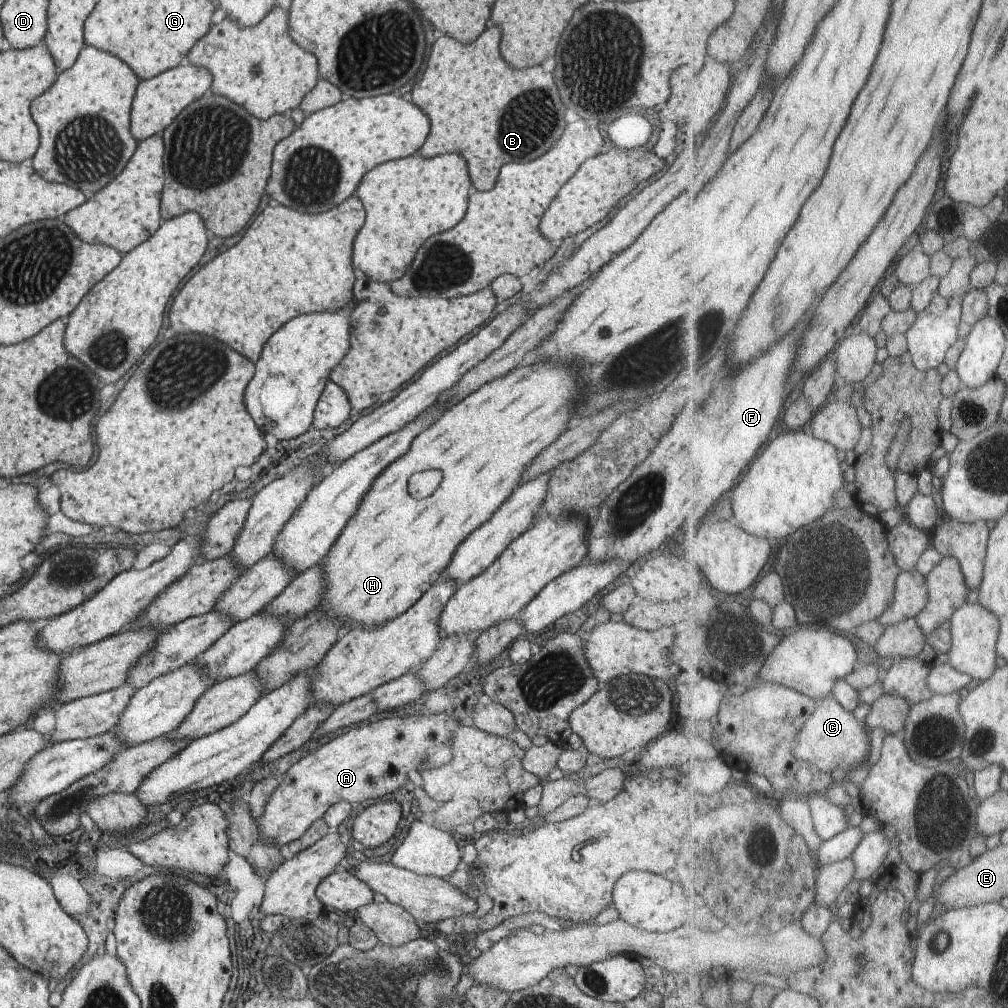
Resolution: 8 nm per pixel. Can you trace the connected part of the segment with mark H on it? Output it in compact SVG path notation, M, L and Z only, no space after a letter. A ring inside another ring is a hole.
M525 361L523 365L512 369L510 373L481 385L475 392L466 396L462 401L455 403L451 408L439 415L428 427L419 431L411 439L407 450L393 462L390 462L371 481L368 489L363 493L355 512L347 519L345 526L333 541L329 552L319 562L323 572L324 589L322 590L322 595L316 608L320 609L331 619L338 619L343 624L341 630L354 629L355 627L364 629L379 627L387 621L394 619L396 616L403 614L405 609L409 608L433 583L441 579L441 574L443 574L443 570L447 566L451 555L455 552L455 549L464 537L467 537L473 530L479 528L479 525L483 524L495 512L495 508L509 496L509 492L517 484L519 474L525 468L525 464L529 462L529 458L533 458L547 444L551 444L559 436L559 432L567 426L569 416L565 414L565 410L569 412L573 394L577 394L577 380L573 378L573 370L567 368L567 366L547 366L547 364L541 364L539 366L539 364L541 364L541 361L539 363L531 362L531 364ZM425 470L439 470L441 472L441 480L439 480L437 488L431 492L431 496L425 496L425 498L419 499L413 498L407 491L407 480L409 480L409 476L414 472L425 472Z

